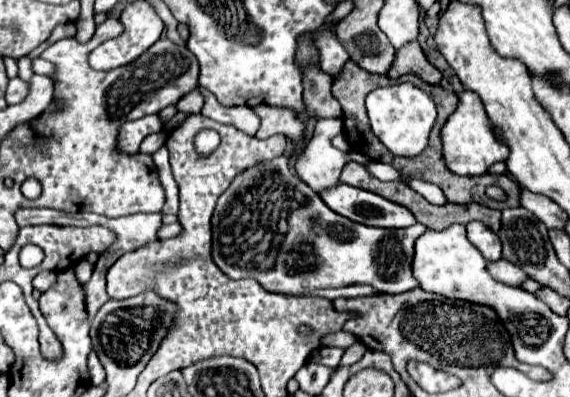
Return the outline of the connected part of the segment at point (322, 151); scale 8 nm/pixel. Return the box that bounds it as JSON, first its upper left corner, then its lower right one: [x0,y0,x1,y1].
[295,119,367,191]

